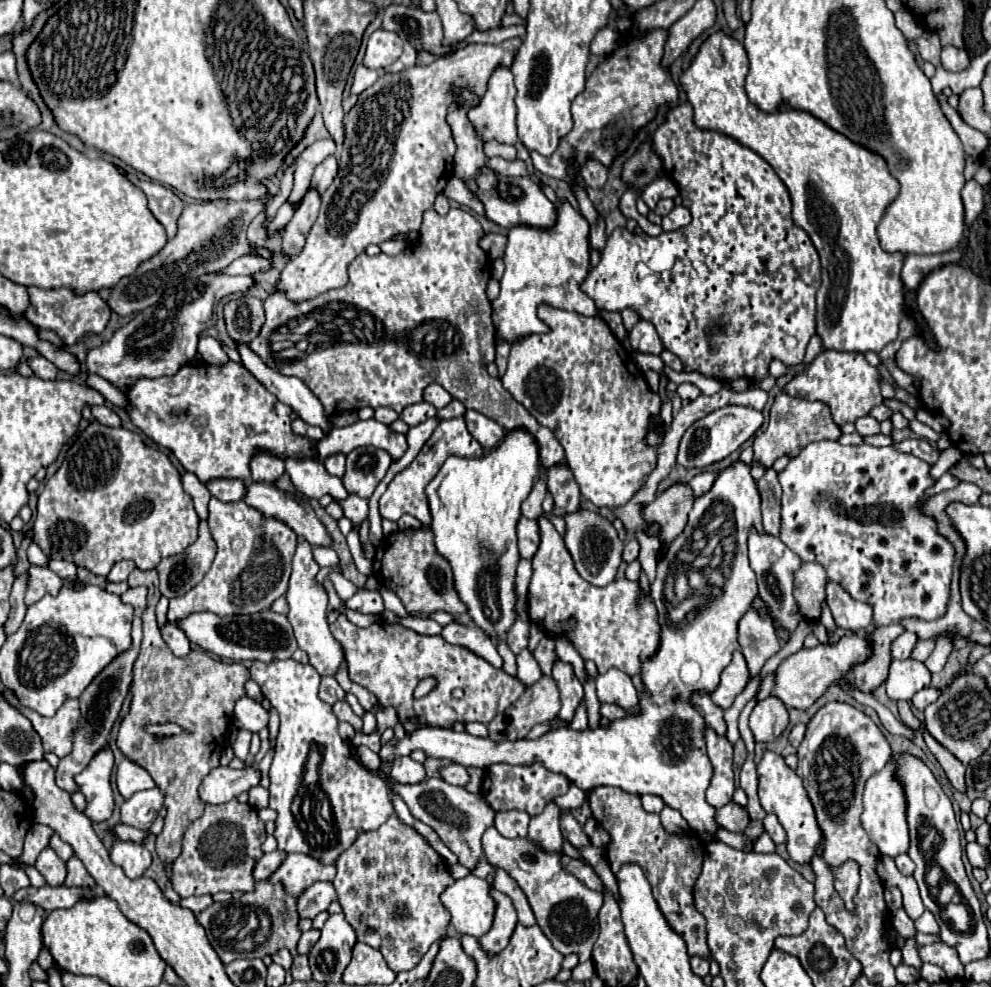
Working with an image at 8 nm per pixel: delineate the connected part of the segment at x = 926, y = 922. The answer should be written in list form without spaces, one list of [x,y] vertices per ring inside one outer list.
[[[924,912],[920,918],[914,921],[915,928],[918,932],[925,934],[940,934],[940,926],[936,924],[932,912]]]

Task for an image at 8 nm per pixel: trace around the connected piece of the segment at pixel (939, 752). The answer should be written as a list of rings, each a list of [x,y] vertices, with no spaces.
[[[920,726],[920,734],[924,736],[924,742],[926,742],[928,750],[934,754],[934,758],[938,760],[938,764],[940,764],[942,770],[946,772],[950,784],[952,784],[956,790],[966,792],[966,788],[964,788],[964,764],[962,764],[960,760],[956,760],[954,754],[950,754],[942,744],[938,744],[938,742],[928,734],[928,730],[926,730],[924,726]]]

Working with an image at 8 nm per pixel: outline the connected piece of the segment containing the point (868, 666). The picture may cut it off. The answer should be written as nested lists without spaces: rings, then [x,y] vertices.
[[[900,624],[872,628],[872,632],[870,632],[872,654],[862,664],[856,664],[852,668],[858,690],[872,692],[876,686],[880,686],[888,678],[888,668],[892,662],[890,660],[890,644],[902,632],[904,632],[904,628]]]

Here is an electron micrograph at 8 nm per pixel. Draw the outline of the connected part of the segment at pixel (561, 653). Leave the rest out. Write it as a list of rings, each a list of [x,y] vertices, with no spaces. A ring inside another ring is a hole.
[[[558,638],[558,640],[556,640],[556,654],[558,654],[558,658],[560,658],[562,662],[570,664],[572,670],[574,670],[574,674],[576,674],[576,678],[578,678],[582,684],[586,684],[588,676],[586,676],[586,670],[584,670],[584,660],[580,658],[580,654],[572,648],[572,644],[570,644],[568,640],[564,640],[564,638]]]

